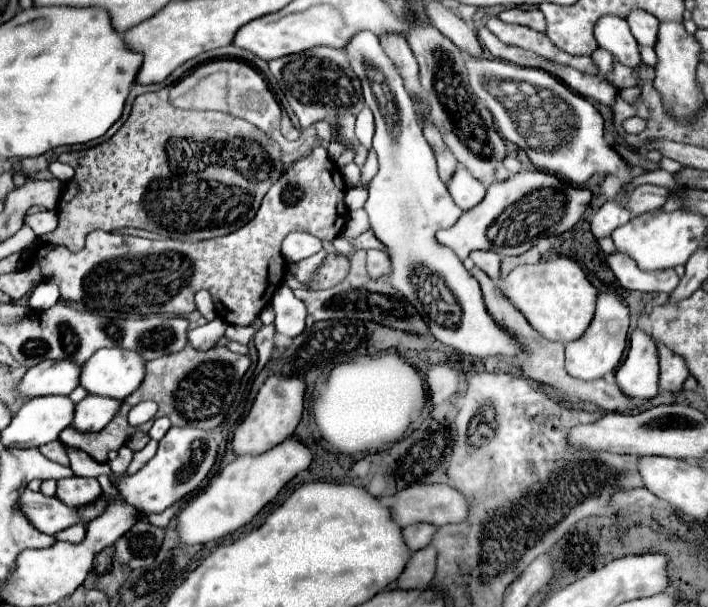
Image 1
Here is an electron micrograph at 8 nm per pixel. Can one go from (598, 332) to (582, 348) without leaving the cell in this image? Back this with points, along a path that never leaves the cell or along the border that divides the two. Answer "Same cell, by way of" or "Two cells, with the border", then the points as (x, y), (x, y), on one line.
Same cell, by way of (592, 343)

